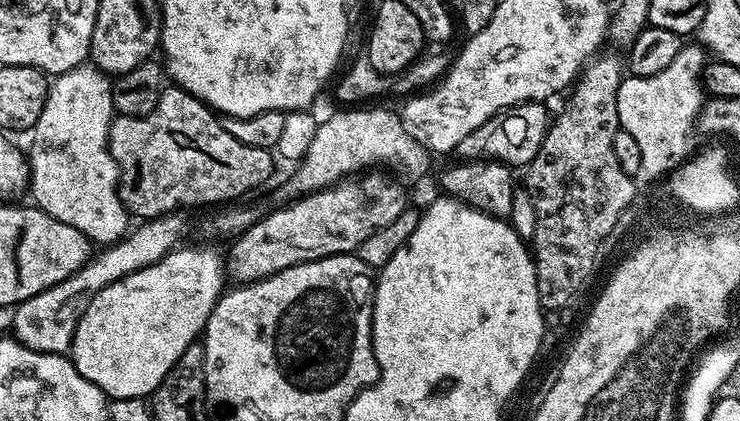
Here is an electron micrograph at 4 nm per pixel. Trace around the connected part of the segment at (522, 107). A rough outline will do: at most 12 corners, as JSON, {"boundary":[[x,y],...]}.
{"boundary":[[531,100],[494,114],[458,142],[464,162],[531,164],[550,127]]}

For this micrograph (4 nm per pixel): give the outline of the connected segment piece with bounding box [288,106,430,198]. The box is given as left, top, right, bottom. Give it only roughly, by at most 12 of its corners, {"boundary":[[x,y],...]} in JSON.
{"boundary":[[388,108],[317,123],[293,197],[383,166],[420,176],[430,153]]}

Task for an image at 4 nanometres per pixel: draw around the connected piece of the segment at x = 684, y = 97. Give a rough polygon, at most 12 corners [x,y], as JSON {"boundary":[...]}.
{"boundary":[[706,52],[625,75],[618,118],[664,178],[693,155]]}

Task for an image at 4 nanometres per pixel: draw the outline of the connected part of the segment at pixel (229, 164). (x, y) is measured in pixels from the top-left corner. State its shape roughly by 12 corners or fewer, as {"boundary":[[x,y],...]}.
{"boundary":[[179,86],[117,115],[108,149],[136,218],[224,206],[271,178]]}

